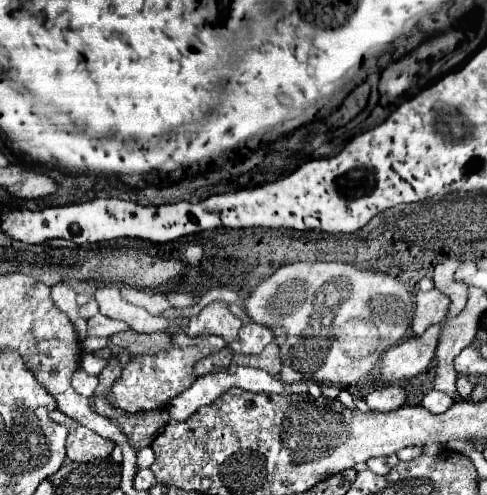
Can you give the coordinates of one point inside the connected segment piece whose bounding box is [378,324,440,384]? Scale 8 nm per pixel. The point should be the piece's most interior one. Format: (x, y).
(403, 361)

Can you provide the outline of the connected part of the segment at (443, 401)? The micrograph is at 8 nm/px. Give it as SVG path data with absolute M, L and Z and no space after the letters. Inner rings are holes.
M436 390L428 392L428 394L422 398L422 406L424 406L428 412L432 412L432 414L442 414L442 412L446 412L452 404L454 404L454 400L452 400L448 394L436 392Z

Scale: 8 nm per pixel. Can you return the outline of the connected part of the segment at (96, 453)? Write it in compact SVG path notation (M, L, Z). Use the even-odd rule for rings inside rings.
M74 420L66 422L68 438L66 438L66 454L72 462L90 462L96 458L108 458L114 450L114 444L86 426L76 424Z

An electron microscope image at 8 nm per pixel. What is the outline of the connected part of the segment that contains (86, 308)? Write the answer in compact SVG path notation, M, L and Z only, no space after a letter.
M90 298L86 304L78 306L78 314L80 314L84 320L88 320L88 318L96 316L96 314L98 314L98 302L96 302L94 298Z

